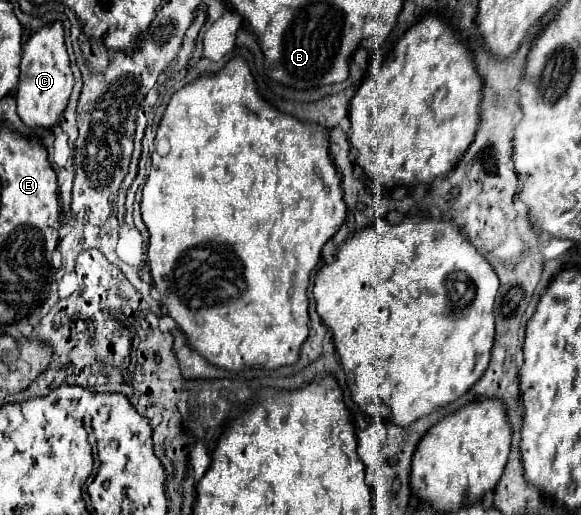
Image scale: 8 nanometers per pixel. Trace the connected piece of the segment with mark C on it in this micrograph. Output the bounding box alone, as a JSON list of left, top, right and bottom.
[16,22,74,128]

